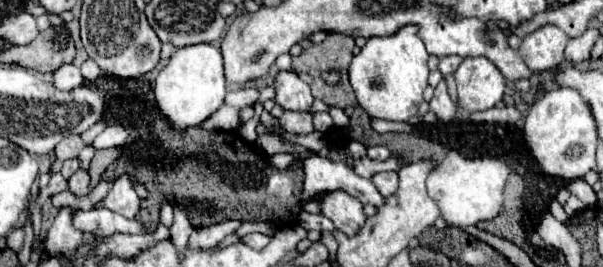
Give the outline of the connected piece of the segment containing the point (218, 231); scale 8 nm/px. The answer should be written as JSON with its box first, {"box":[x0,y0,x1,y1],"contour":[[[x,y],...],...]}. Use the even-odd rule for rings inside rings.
{"box":[196,220,242,248],"contour":[[[228,220],[228,222],[222,222],[222,224],[214,224],[210,228],[200,228],[198,232],[198,240],[196,242],[208,242],[206,248],[214,246],[216,242],[224,240],[228,234],[232,234],[242,222],[234,222],[234,220]]]}

